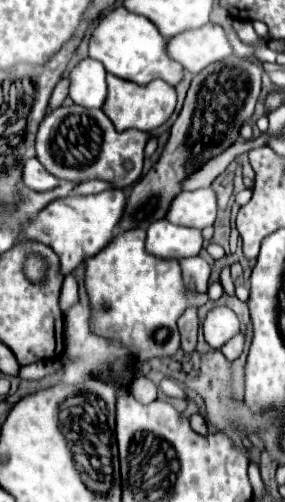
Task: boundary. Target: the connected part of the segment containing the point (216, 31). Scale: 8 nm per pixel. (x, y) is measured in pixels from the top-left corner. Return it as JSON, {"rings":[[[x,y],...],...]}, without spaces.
{"rings":[[[206,24],[202,28],[182,32],[170,38],[166,48],[168,54],[192,74],[198,74],[208,64],[234,54],[224,28],[218,24]]]}

